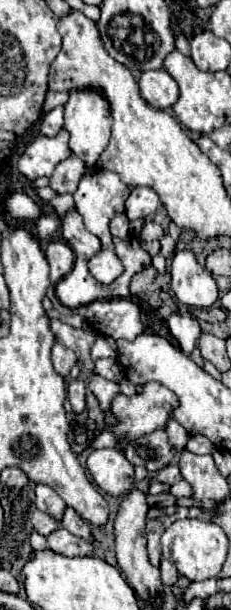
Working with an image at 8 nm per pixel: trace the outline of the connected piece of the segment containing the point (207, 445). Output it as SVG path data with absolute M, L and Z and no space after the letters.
M197 434L197 436L189 438L187 450L193 452L193 454L211 454L215 450L215 446L213 446L213 442L209 442L209 438Z

